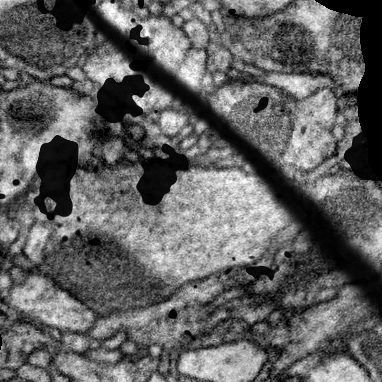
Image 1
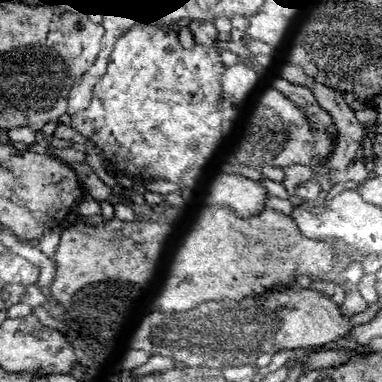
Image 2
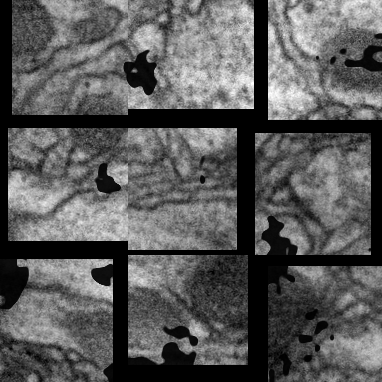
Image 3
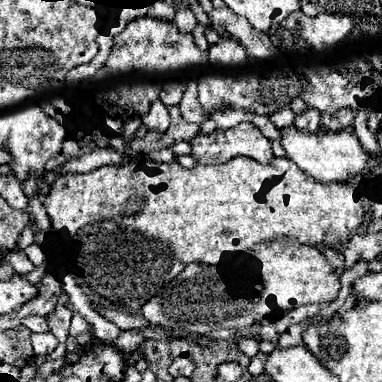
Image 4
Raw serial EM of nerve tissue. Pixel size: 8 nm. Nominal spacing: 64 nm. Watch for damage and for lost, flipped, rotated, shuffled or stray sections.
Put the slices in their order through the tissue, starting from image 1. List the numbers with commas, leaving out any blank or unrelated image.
1, 2, 3, 4

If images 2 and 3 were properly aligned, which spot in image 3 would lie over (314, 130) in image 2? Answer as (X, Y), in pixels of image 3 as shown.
(50, 110)

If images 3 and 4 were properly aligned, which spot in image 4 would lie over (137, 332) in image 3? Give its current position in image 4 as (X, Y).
(216, 312)

